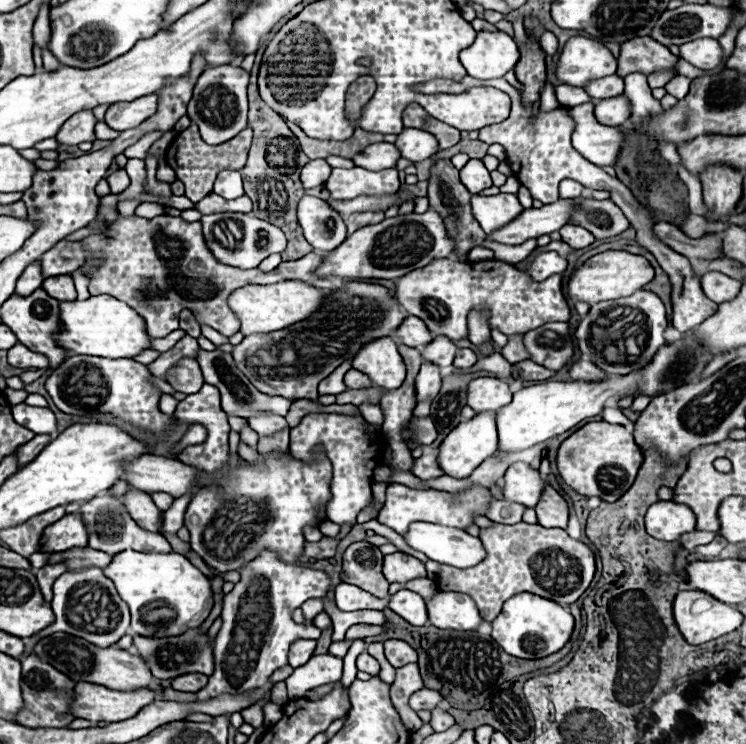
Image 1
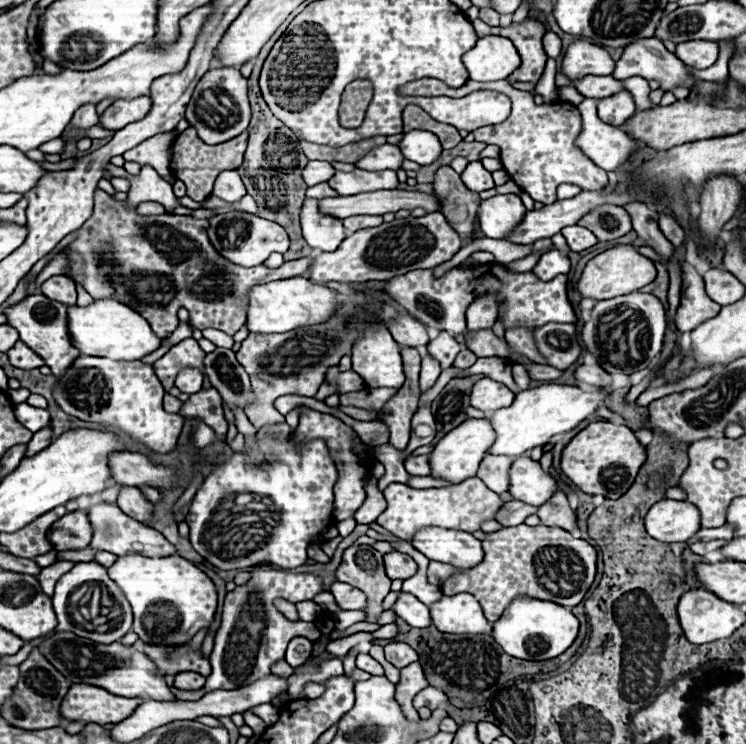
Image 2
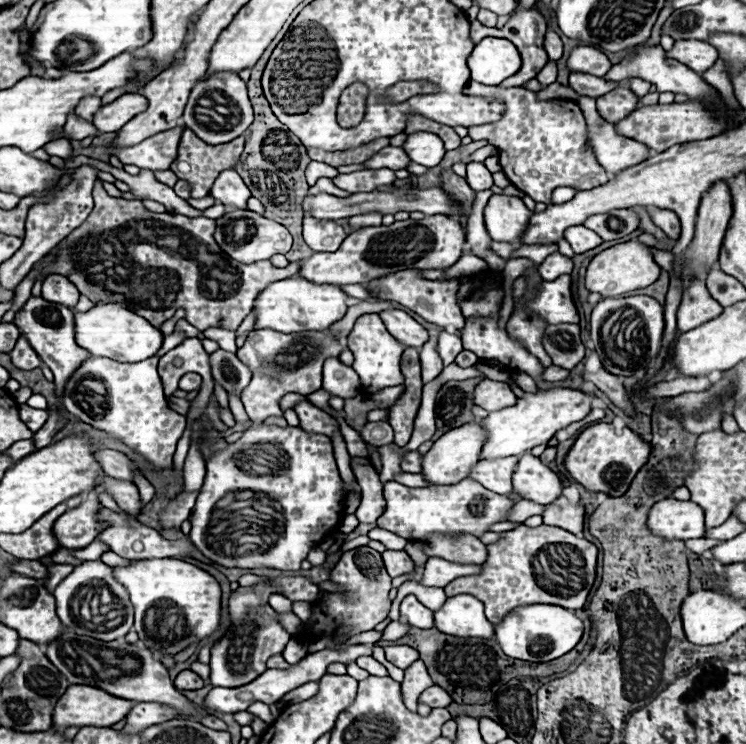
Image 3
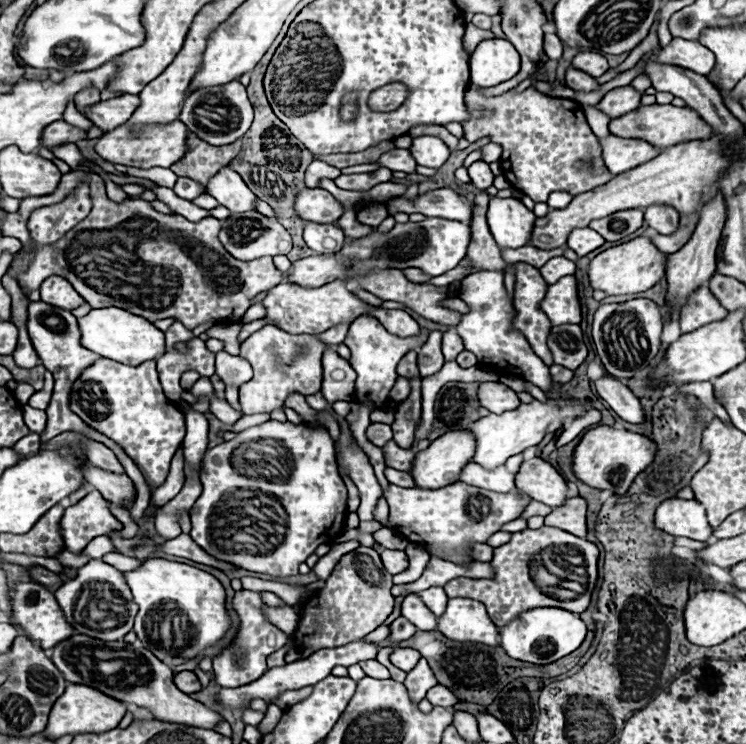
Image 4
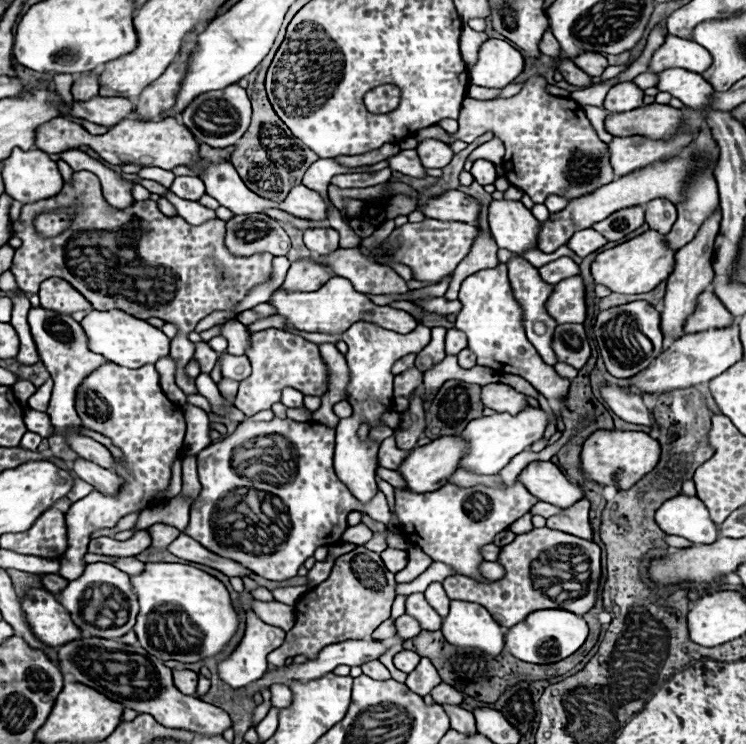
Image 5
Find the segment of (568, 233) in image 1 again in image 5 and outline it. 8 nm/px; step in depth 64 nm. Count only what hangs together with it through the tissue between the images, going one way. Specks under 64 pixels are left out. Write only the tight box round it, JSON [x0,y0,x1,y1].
[568,228,608,258]

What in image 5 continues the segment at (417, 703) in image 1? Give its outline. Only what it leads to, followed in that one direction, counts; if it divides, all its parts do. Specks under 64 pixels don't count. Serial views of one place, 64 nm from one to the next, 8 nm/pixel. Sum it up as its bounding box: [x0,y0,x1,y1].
[430,682,462,704]

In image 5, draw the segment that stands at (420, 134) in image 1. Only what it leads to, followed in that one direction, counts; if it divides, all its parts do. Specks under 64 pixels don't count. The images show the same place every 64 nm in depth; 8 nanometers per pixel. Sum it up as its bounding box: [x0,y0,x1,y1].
[416,138,454,168]

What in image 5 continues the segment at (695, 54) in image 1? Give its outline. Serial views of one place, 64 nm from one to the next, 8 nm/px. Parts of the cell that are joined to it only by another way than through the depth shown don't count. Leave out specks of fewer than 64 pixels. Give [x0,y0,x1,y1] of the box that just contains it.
[648,36,712,74]

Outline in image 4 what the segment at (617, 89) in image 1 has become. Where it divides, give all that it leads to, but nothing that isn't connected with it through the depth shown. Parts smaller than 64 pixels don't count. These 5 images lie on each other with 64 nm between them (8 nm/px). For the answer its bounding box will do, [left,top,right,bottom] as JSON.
[566,68,600,92]

